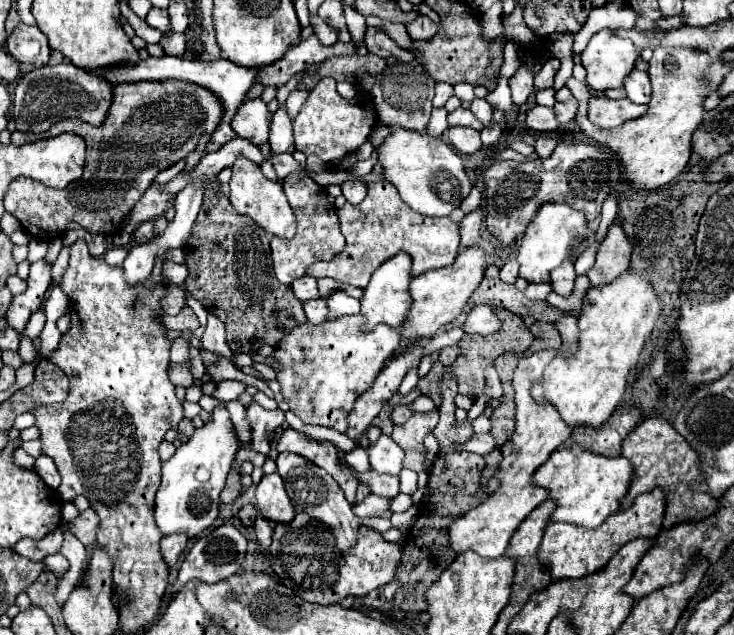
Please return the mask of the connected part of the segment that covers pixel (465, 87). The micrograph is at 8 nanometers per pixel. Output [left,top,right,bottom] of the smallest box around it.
[454,84,474,102]

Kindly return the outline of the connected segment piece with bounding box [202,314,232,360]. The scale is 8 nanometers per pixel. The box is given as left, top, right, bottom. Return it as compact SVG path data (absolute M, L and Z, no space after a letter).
M208 314L208 324L206 324L206 330L202 336L202 348L210 350L210 352L218 352L218 354L226 356L228 360L232 360L232 350L226 344L224 324L214 314Z

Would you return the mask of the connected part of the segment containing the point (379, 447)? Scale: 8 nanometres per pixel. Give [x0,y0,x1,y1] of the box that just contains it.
[368,434,404,474]

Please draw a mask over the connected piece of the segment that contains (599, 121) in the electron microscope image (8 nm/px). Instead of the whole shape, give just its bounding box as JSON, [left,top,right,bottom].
[588,96,648,130]

